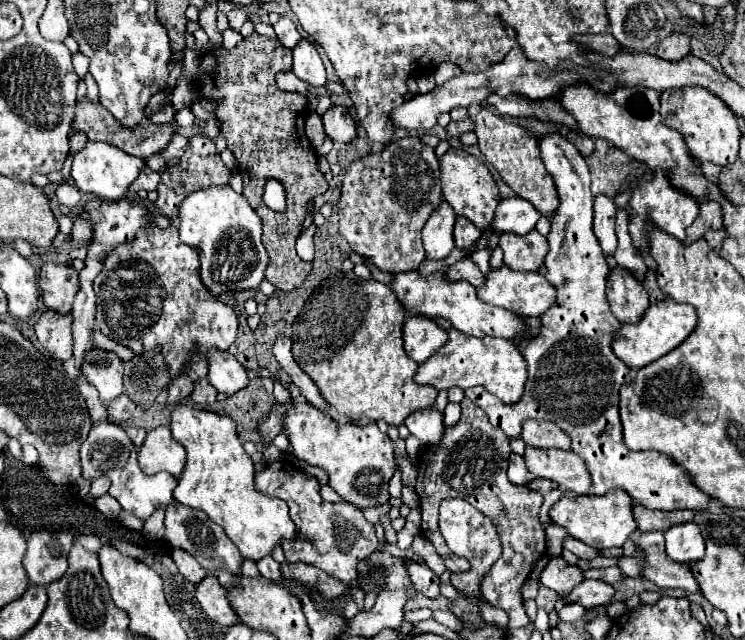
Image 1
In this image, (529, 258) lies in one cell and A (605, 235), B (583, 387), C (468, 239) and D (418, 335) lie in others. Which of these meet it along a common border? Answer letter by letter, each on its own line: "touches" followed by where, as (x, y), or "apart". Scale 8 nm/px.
A: apart
B: touches (547, 250)
C: apart
D: apart

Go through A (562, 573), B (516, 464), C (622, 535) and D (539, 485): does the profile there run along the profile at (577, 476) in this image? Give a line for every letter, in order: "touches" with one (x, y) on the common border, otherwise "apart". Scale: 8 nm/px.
A: apart
B: touches (527, 467)
C: touches (576, 493)
D: touches (548, 479)

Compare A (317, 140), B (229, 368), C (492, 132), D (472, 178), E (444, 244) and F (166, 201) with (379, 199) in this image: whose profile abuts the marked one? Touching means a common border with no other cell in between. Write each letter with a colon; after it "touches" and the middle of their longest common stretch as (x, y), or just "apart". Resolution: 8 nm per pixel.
A: apart
B: apart
C: apart
D: touches (440, 179)
E: touches (423, 226)
F: apart

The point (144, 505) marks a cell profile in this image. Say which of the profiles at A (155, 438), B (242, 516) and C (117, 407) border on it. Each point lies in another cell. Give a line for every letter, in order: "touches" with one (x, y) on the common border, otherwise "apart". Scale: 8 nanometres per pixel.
A: touches (154, 473)
B: touches (174, 489)
C: touches (114, 421)

